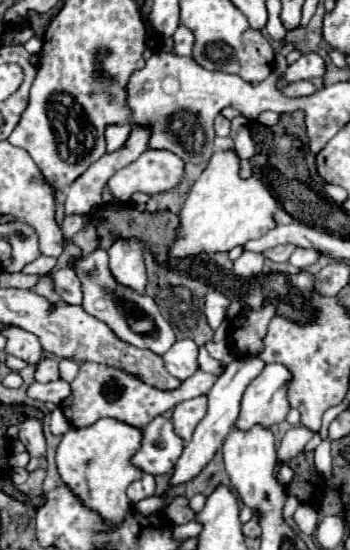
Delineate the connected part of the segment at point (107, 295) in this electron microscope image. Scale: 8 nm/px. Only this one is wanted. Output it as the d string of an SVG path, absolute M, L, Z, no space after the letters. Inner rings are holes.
M94 249L88 257L78 259L74 269L84 289L84 303L82 303L84 311L94 319L106 323L118 339L138 349L148 349L156 355L164 355L176 343L172 325L164 321L152 297L148 295L140 297L138 293L132 293L132 289L124 289L124 285L116 285L116 279L108 269L108 253L104 249Z

